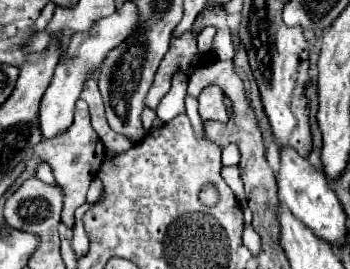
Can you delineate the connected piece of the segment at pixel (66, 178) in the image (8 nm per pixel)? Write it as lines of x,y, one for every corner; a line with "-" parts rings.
78,99
76,101
76,111
74,111
74,123
72,127
62,133
62,137
54,137
50,141
42,141
36,145
34,153
44,159
46,163
50,163
56,183
64,189
64,209
62,209
62,223
66,227
74,225
74,211
86,201
86,193
88,193
88,185
90,181
96,177
98,169
102,167
104,159
106,159
106,149
100,141
100,137
94,133
92,125
90,125
90,113
86,109
86,101

